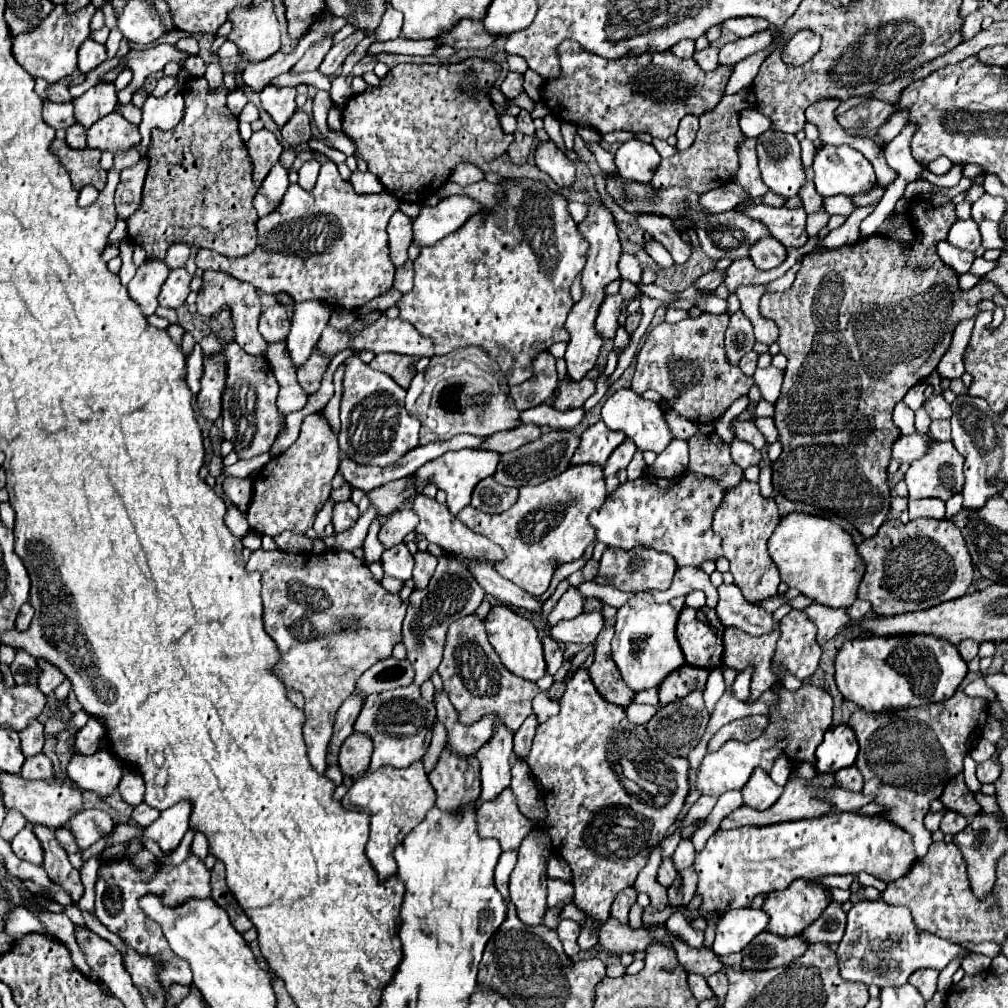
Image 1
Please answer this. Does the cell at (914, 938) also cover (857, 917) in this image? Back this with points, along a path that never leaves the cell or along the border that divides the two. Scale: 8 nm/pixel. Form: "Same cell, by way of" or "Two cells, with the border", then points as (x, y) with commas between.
Same cell, by way of (908, 927)

